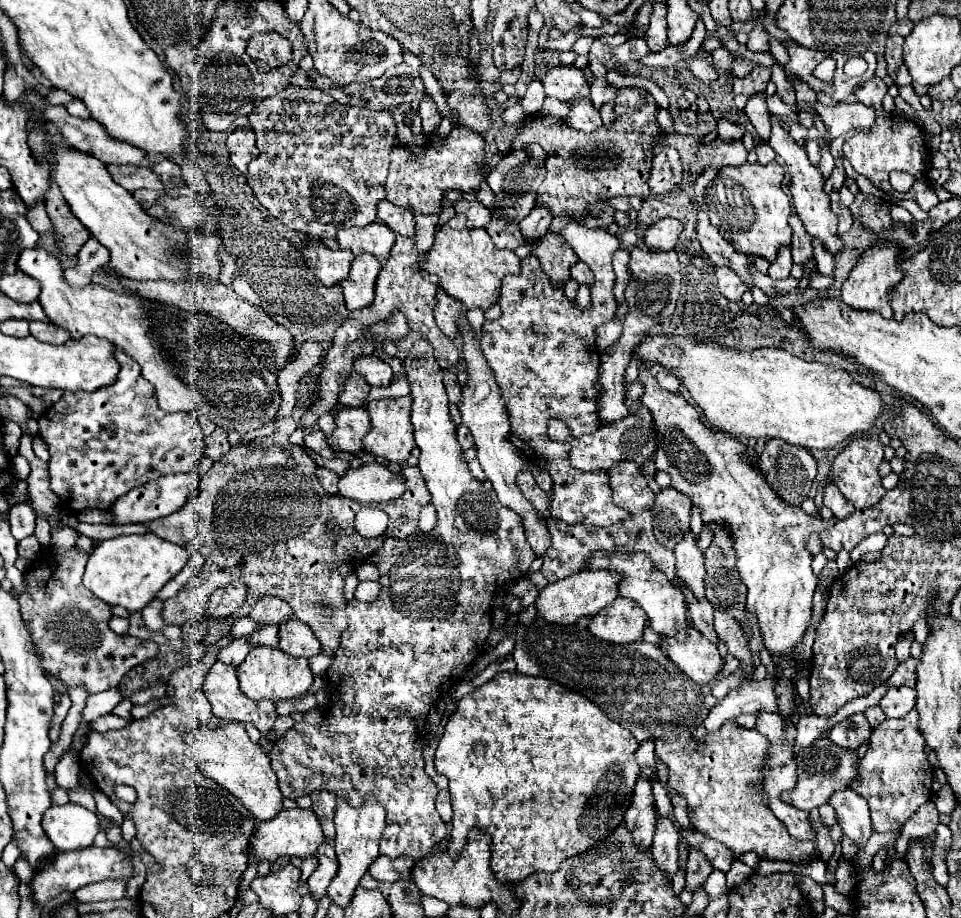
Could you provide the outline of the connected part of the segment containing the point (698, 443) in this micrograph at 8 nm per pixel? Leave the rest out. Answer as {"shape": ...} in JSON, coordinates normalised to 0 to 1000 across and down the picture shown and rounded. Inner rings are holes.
{"shape":[[[665,397],[665,416],[671,418],[671,429],[667,434],[667,440],[680,449],[680,458],[684,466],[684,479],[686,479],[686,488],[682,495],[684,512],[694,514],[698,519],[698,529],[715,538],[725,551],[729,551],[732,569],[752,571],[757,575],[757,582],[763,588],[763,599],[767,603],[767,619],[771,623],[771,632],[777,636],[777,643],[779,643],[777,664],[788,671],[796,708],[802,712],[806,723],[806,739],[811,741],[811,745],[806,747],[806,756],[811,763],[811,778],[815,780],[817,786],[823,786],[821,782],[827,776],[827,758],[829,758],[825,749],[825,739],[829,734],[827,730],[829,719],[827,719],[825,706],[836,697],[836,691],[842,682],[846,647],[850,641],[850,627],[844,621],[846,606],[838,595],[838,586],[844,580],[856,580],[865,575],[871,566],[865,564],[861,569],[861,566],[838,560],[834,553],[825,553],[823,549],[817,549],[794,523],[794,516],[790,514],[790,510],[773,501],[773,492],[777,492],[777,488],[765,475],[759,475],[734,464],[727,458],[723,442],[719,442],[707,429],[690,425],[686,416],[675,410],[675,403],[671,401],[671,397]]]}

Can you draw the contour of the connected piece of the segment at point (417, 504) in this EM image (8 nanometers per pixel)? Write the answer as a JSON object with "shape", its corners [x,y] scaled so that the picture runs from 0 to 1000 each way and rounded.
{"shape":[[[421,508],[419,519],[424,523],[424,534],[417,542],[407,545],[403,549],[396,549],[396,553],[405,560],[405,575],[403,584],[409,586],[424,586],[436,577],[434,562],[440,551],[446,549],[446,534],[442,529],[442,523],[432,508]]]}

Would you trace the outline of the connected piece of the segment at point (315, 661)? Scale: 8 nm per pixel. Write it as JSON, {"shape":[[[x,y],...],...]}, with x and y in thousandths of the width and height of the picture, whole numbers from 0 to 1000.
{"shape":[[[334,710],[334,712],[330,712],[330,715],[326,715],[326,717],[322,719],[324,732],[326,732],[328,736],[336,736],[336,734],[340,732],[340,728],[344,725],[344,721],[347,721],[347,717],[340,715],[338,710]]]}

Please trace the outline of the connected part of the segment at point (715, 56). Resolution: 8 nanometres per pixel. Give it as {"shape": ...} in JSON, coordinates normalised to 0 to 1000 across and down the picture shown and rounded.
{"shape":[[[750,50],[744,53],[742,57],[740,57],[739,62],[740,64],[742,64],[742,69],[745,72],[748,72],[753,76],[760,77],[762,61],[754,51]]]}

